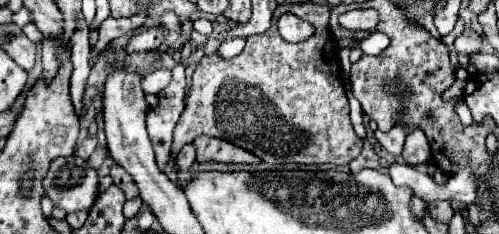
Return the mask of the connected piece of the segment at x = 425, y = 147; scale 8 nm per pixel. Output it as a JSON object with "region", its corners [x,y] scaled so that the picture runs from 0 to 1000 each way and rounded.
{"region":[[[832,551],[812,598],[808,632],[808,679],[820,705],[840,705],[840,697],[856,697],[864,679],[864,637],[856,611],[856,585],[842,551]]]}

